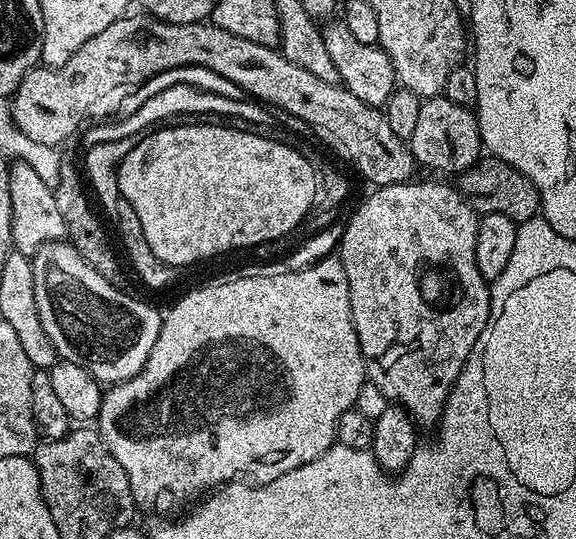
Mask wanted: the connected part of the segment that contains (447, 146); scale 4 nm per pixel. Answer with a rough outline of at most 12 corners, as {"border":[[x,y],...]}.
{"border":[[447,96],[419,106],[415,161],[461,174],[484,152],[478,117]]}

